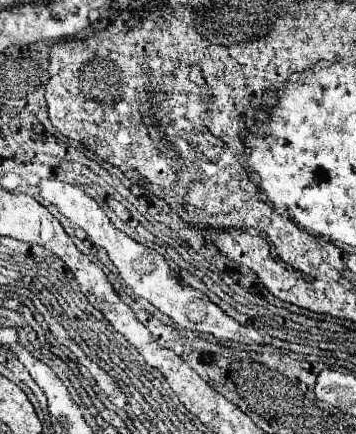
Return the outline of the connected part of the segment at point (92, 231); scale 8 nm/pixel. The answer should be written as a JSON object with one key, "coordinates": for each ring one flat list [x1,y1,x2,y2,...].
{"coordinates":[[44,178,38,184,40,188,40,196,48,202,52,202,74,226,82,228,90,240,104,248,112,260,112,264,116,266,116,270,120,272,120,276,124,278,124,282,132,288,132,292,144,300,148,300,150,304,154,304,160,312,168,314,180,328,188,328,188,330,196,330,196,332,206,332,212,334,220,340,234,340,234,342,242,342,242,344,272,344,272,336,266,334,264,330,256,330,254,326,246,328,242,324,236,324,234,318,230,318,222,308,218,308,214,302,210,302,210,298,192,288,186,286,176,272,166,264,164,256,158,254,152,248,146,248,142,244,138,244,136,240,132,240,130,236,126,236,122,230,118,230,110,218,104,214,104,210,96,204,96,200,92,196,88,196,84,190,60,182,56,178]]}

